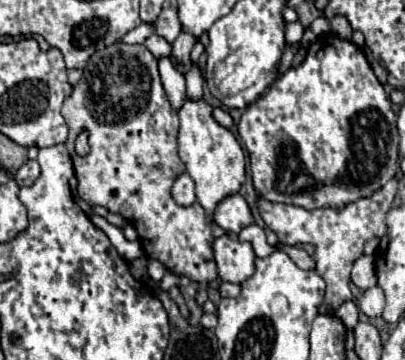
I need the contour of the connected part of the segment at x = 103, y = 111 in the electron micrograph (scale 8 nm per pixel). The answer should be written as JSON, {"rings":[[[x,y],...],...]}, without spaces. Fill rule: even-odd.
{"rings":[[[114,43],[102,51],[96,51],[84,67],[84,77],[74,85],[72,95],[64,101],[62,115],[68,123],[66,147],[74,161],[74,173],[78,179],[78,195],[90,205],[104,205],[108,211],[120,213],[138,231],[140,245],[146,257],[158,259],[174,275],[186,275],[198,283],[210,283],[218,277],[214,271],[212,233],[210,221],[202,207],[180,207],[172,199],[172,185],[178,175],[186,173],[186,165],[178,155],[178,115],[170,105],[166,91],[158,79],[158,61],[144,45]],[[86,129],[90,133],[90,153],[86,157],[76,155],[76,135]]]}

